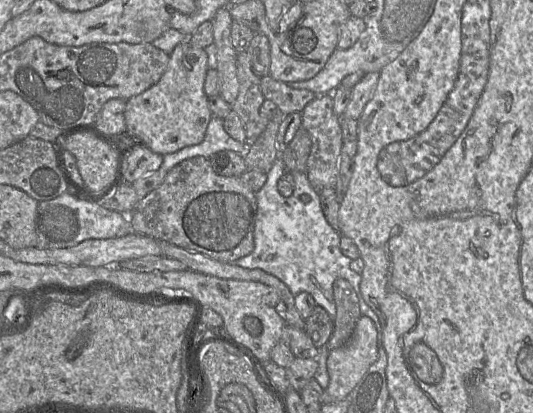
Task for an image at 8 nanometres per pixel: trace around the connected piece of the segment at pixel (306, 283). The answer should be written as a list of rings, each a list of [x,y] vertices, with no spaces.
[[[277,157],[272,168],[267,173],[267,181],[257,192],[257,213],[254,227],[254,249],[242,258],[231,264],[246,269],[261,269],[282,281],[295,296],[300,292],[309,293],[315,304],[324,308],[332,320],[335,318],[336,309],[333,300],[332,285],[338,278],[346,279],[354,288],[360,292],[361,275],[349,268],[352,260],[345,256],[340,250],[341,234],[335,231],[327,222],[320,203],[320,195],[311,186],[306,172],[292,171],[294,179],[294,191],[290,197],[283,197],[277,189],[278,180],[285,174],[286,167],[281,159]]]

